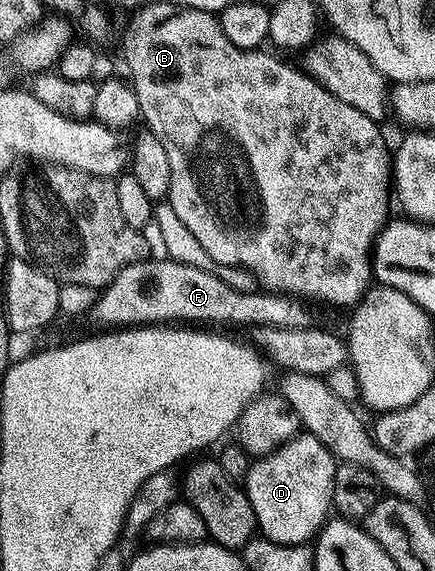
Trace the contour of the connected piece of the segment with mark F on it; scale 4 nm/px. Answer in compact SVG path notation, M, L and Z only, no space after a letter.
M148 257L138 263L130 263L125 265L125 269L121 269L117 273L117 277L113 277L113 281L107 284L98 292L95 300L95 306L91 308L89 315L90 318L95 318L99 323L107 323L106 326L116 327L119 329L126 329L136 325L223 325L219 323L245 323L248 328L263 327L265 324L273 325L274 327L314 327L316 326L317 319L315 319L316 308L312 306L308 300L296 299L293 295L277 295L273 291L264 291L262 289L254 289L255 291L242 291L239 287L234 287L231 283L226 283L221 276L215 275L214 270L206 271L201 269L197 265L189 265L188 263L178 263L176 259L169 259L166 257L160 257L160 259L154 259L154 257Z

